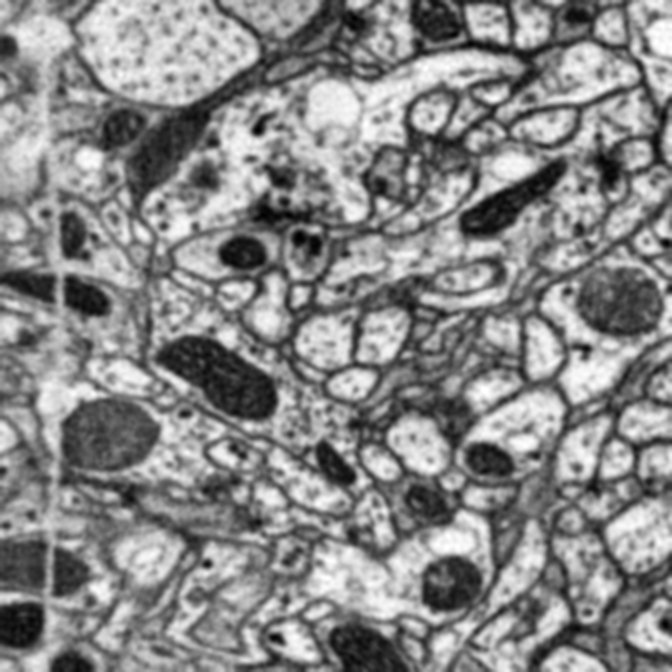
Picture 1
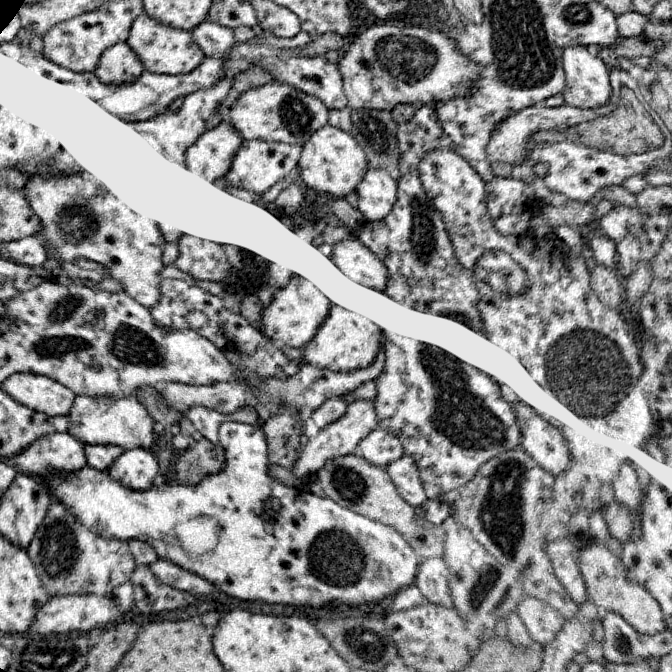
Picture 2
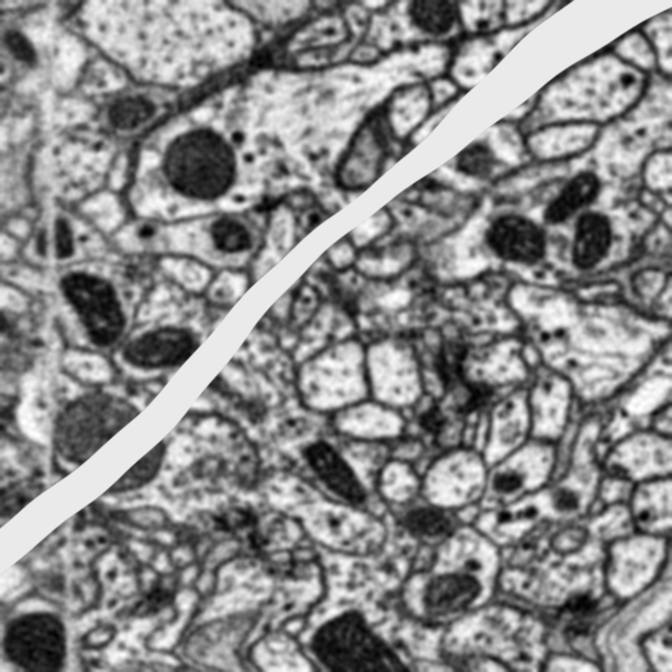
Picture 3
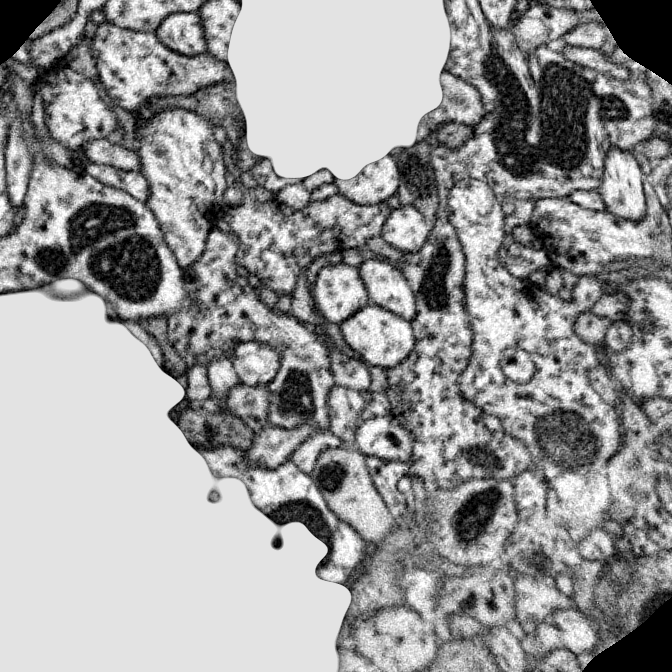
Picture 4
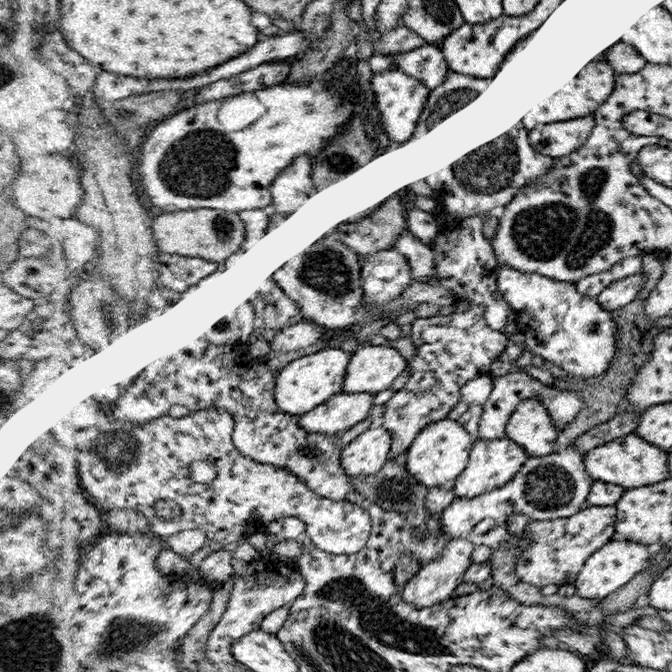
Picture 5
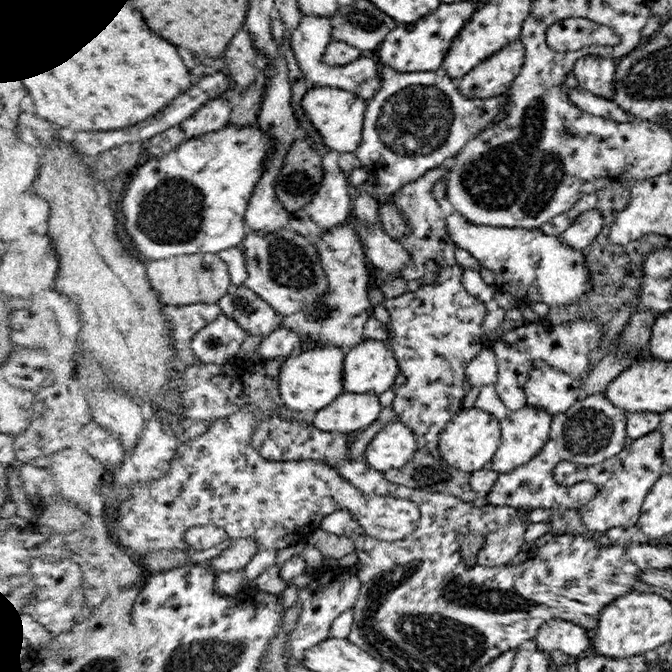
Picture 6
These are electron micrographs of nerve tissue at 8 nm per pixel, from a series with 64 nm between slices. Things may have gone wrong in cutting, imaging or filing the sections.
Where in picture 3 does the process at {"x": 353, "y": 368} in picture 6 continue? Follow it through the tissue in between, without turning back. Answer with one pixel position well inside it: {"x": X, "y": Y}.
{"x": 395, "y": 368}

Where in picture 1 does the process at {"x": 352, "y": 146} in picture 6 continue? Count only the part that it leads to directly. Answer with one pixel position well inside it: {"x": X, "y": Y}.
{"x": 429, "y": 116}

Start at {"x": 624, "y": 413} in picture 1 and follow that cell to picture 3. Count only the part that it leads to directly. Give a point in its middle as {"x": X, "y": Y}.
{"x": 649, "y": 454}

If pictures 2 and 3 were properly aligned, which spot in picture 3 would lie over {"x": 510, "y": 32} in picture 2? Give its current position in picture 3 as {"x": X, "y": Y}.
{"x": 378, "y": 665}

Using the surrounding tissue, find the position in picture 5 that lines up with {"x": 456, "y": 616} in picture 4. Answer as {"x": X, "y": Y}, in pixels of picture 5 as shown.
{"x": 42, "y": 243}

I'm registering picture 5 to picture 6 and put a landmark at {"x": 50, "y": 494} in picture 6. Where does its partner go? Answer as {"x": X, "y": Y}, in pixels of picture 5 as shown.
{"x": 17, "y": 392}

